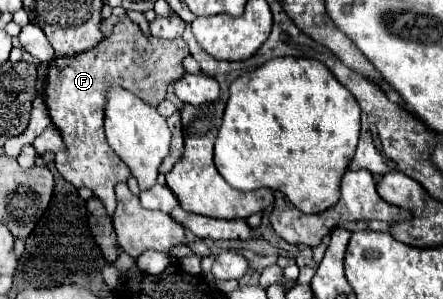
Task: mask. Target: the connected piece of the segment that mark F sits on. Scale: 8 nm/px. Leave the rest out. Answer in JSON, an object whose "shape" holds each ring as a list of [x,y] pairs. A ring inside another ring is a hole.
{"shape":[[[121,17],[111,37],[103,39],[97,47],[79,53],[75,57],[53,59],[49,65],[45,105],[51,121],[61,131],[61,137],[67,145],[65,151],[57,153],[55,165],[57,171],[73,187],[89,187],[93,195],[105,205],[109,217],[115,213],[115,191],[113,187],[119,181],[127,181],[131,171],[117,157],[117,153],[107,145],[103,133],[103,107],[105,107],[105,89],[109,85],[121,85],[131,93],[137,93],[145,103],[157,107],[167,93],[167,87],[181,79],[185,73],[181,61],[189,55],[189,49],[183,39],[147,39],[129,17]]]}

